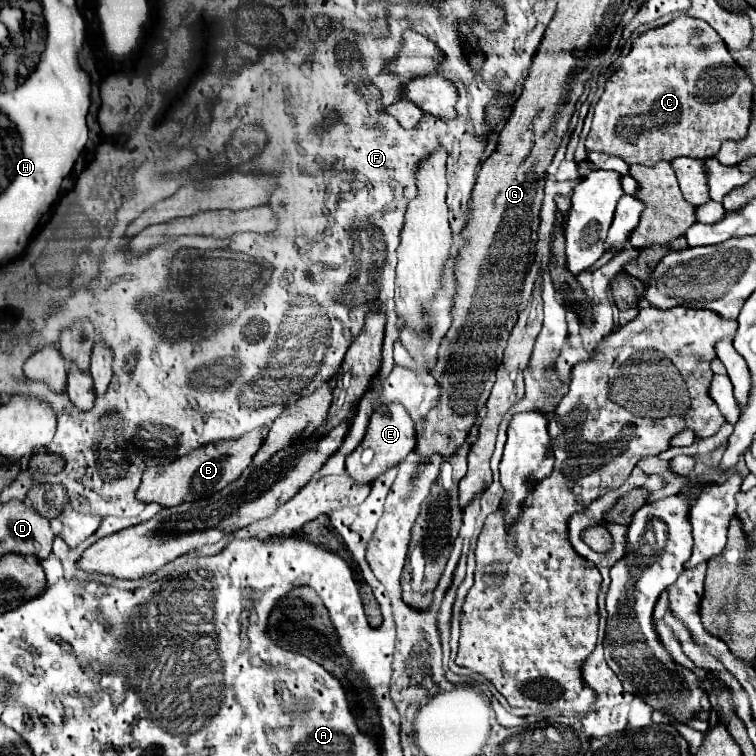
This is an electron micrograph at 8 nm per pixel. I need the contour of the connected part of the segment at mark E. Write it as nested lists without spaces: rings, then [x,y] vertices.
[[[388,404],[388,406],[376,406],[374,414],[370,418],[370,426],[366,430],[364,440],[360,446],[346,458],[346,472],[354,478],[354,482],[366,482],[372,484],[384,470],[394,468],[400,460],[404,460],[416,444],[414,438],[414,424],[408,416],[408,412],[400,404]]]

